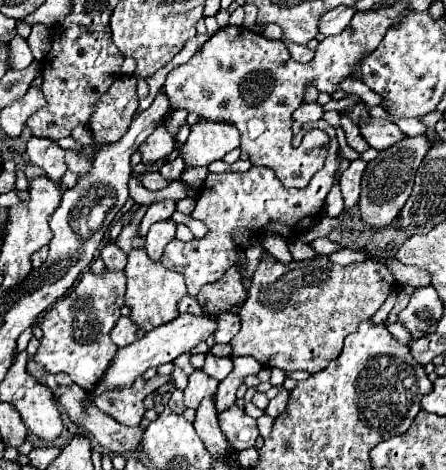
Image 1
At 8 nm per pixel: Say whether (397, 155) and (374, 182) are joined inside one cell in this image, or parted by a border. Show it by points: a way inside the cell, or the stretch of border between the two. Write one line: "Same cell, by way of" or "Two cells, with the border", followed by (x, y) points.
Same cell, by way of (389, 171)

